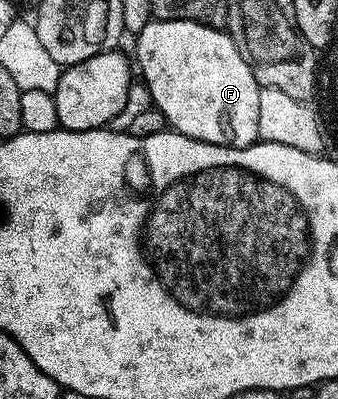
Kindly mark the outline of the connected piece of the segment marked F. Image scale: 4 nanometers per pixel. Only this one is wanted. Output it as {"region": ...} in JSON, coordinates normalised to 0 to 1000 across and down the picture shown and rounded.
{"region":[[[447,48],[435,68],[402,85],[405,153],[423,211],[441,221],[450,261],[473,273],[497,311],[521,331],[609,353],[627,363],[669,363],[716,373],[763,351],[766,238],[775,216],[760,211],[749,173],[713,120],[689,105],[663,70],[604,63],[586,53],[470,53]]]}

